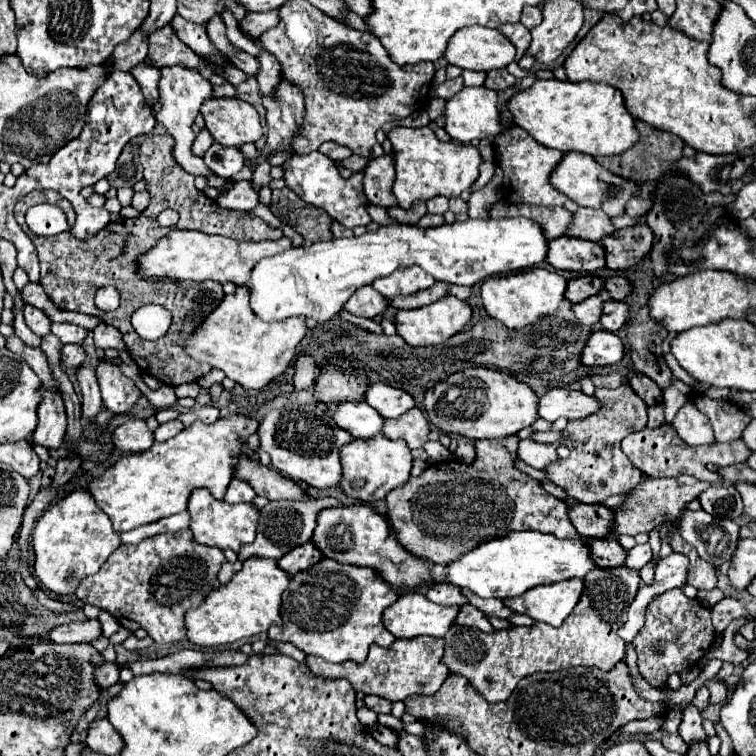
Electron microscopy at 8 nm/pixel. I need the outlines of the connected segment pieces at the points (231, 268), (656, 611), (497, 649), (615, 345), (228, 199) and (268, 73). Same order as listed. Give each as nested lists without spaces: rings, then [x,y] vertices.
[[[175,228],[171,234],[159,240],[155,248],[139,256],[139,274],[143,278],[157,276],[157,278],[173,278],[173,280],[215,280],[215,282],[235,282],[237,286],[247,286],[251,280],[251,268],[261,258],[281,254],[289,250],[293,244],[289,238],[279,240],[261,240],[261,242],[241,242],[231,240],[227,236],[213,236],[197,230],[179,230]]]
[[[679,588],[655,596],[655,600],[647,606],[645,626],[633,640],[639,656],[639,672],[651,686],[661,686],[663,682],[667,682],[669,674],[695,666],[709,652],[713,640],[715,630],[711,624],[709,608],[701,606],[697,600],[687,598]]]
[[[623,566],[597,568],[589,572],[583,582],[585,590],[579,604],[559,628],[535,622],[529,628],[515,626],[485,634],[477,628],[459,628],[459,624],[453,626],[445,634],[443,664],[453,674],[465,676],[491,704],[507,700],[517,682],[535,672],[555,672],[575,666],[597,666],[609,672],[625,656],[625,642],[617,636],[617,630],[623,620],[627,620],[627,608],[637,594],[641,578],[637,570]]]
[[[595,330],[583,348],[581,362],[585,366],[611,366],[621,362],[623,356],[623,342],[615,332],[611,334],[607,330]]]
[[[241,180],[231,190],[223,192],[217,204],[231,210],[253,210],[259,204],[259,192],[253,188],[251,180]]]
[[[263,52],[259,56],[259,62],[261,62],[261,70],[257,74],[259,90],[263,96],[273,96],[275,88],[281,84],[281,66],[269,52]]]

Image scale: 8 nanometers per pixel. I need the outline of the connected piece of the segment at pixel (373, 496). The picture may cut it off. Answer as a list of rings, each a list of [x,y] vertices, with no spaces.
[[[375,436],[371,440],[353,440],[341,448],[341,464],[343,464],[343,478],[339,486],[351,498],[361,502],[377,502],[385,500],[387,492],[397,486],[407,484],[411,478],[411,450],[407,448],[405,440],[387,440],[385,436]]]

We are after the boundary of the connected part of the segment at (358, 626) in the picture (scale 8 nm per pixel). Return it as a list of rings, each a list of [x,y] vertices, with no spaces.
[[[323,558],[315,566],[291,576],[291,584],[283,592],[283,624],[269,628],[269,638],[279,642],[291,642],[305,654],[321,656],[327,662],[363,662],[371,644],[381,644],[381,648],[389,648],[395,642],[395,636],[391,636],[391,632],[383,628],[381,618],[385,608],[389,608],[397,598],[399,592],[391,584],[387,584],[373,568],[359,568],[351,564],[341,564],[331,558]]]

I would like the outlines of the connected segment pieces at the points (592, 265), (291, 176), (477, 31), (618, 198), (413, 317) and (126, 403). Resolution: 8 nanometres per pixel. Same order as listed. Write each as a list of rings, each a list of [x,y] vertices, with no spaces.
[[[563,236],[549,242],[547,262],[557,270],[597,272],[605,268],[605,252],[599,242]]]
[[[319,150],[311,154],[295,154],[289,162],[283,164],[285,168],[285,182],[287,186],[307,204],[317,206],[321,210],[327,210],[327,214],[341,222],[345,228],[355,226],[367,226],[371,222],[369,216],[369,200],[363,192],[363,172],[353,172],[349,178],[343,178],[339,170],[335,168],[333,160],[329,156],[323,156]]]
[[[467,26],[455,32],[445,58],[449,64],[469,70],[495,70],[505,68],[515,60],[515,46],[499,30],[483,26]]]
[[[567,152],[565,158],[559,162],[555,172],[551,174],[551,184],[559,188],[567,198],[575,200],[579,206],[603,210],[607,216],[623,216],[625,206],[633,196],[641,194],[641,188],[623,176],[615,176],[607,172],[601,164],[595,164],[593,156],[583,156],[581,152]]]
[[[443,296],[441,300],[417,308],[417,310],[399,310],[395,316],[395,326],[397,326],[397,334],[411,346],[435,346],[435,344],[443,344],[447,342],[451,336],[455,336],[457,332],[461,332],[465,328],[465,324],[471,320],[473,316],[473,308],[455,298],[455,296]]]
[[[101,362],[97,366],[97,382],[103,396],[103,406],[111,412],[131,412],[143,396],[131,378],[127,378],[115,364]]]

